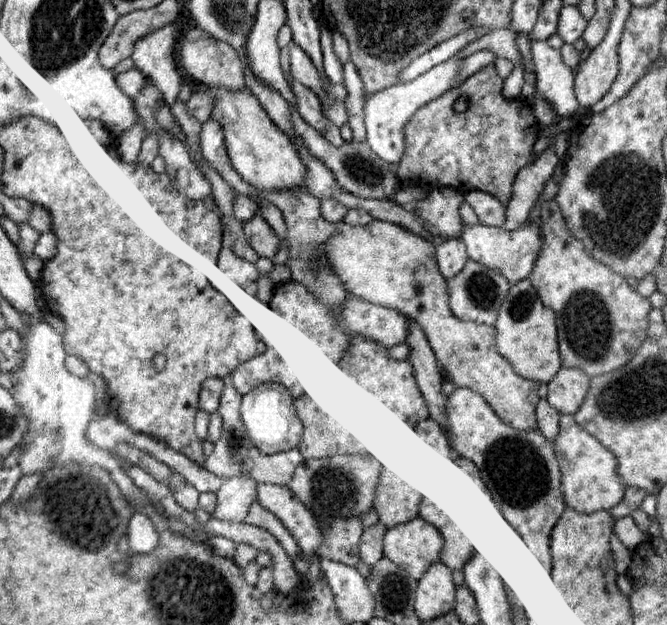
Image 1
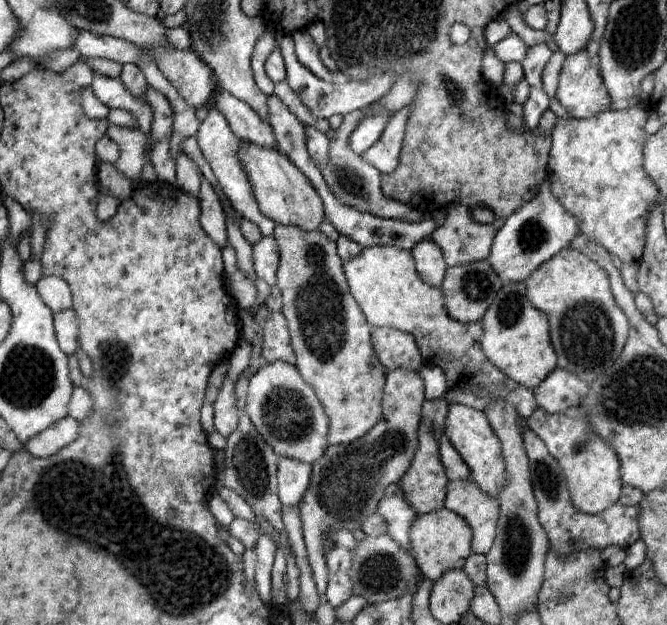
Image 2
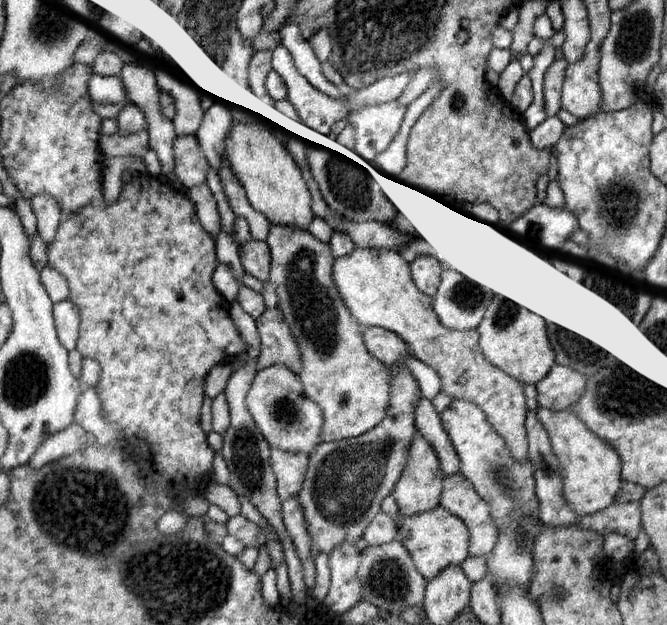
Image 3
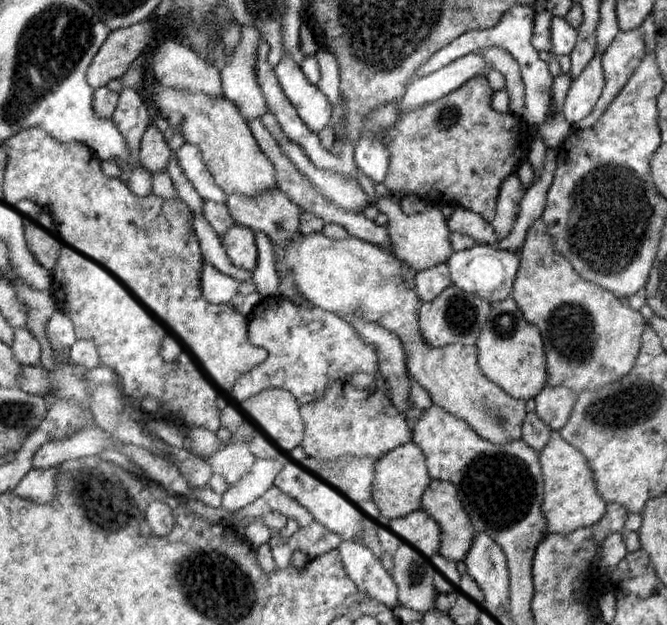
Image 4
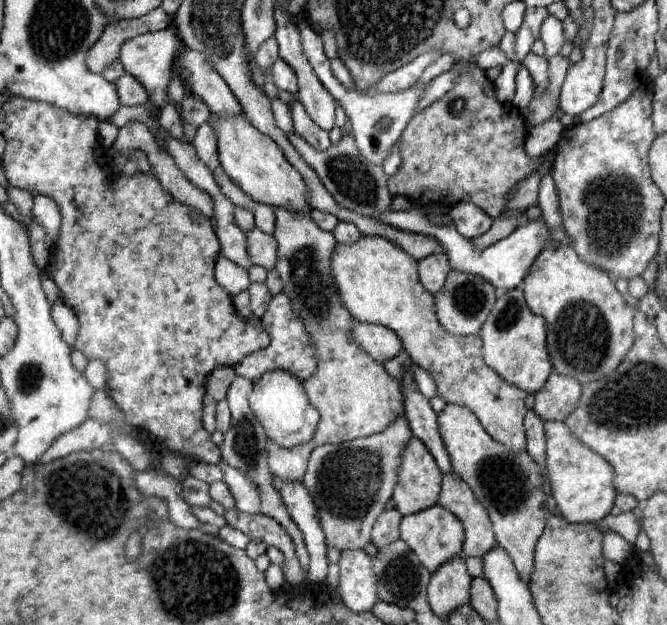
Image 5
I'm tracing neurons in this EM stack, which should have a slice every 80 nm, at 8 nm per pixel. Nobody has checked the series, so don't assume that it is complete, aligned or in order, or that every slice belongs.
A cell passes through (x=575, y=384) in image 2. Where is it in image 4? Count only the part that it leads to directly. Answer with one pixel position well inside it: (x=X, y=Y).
(x=553, y=405)

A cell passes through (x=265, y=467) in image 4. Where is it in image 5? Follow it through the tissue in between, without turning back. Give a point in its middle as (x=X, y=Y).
(x=247, y=497)

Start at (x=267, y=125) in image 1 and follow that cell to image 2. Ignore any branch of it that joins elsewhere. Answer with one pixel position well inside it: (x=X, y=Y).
(x=285, y=196)

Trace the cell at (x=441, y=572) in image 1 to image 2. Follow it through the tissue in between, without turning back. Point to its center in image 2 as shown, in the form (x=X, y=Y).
(x=452, y=596)

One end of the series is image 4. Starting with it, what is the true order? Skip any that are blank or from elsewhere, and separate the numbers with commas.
4, 1, 5, 3, 2

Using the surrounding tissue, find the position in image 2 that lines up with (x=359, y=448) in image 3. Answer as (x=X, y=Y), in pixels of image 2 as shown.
(x=360, y=449)

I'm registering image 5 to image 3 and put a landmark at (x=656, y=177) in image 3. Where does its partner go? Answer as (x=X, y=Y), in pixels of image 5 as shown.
(x=650, y=181)

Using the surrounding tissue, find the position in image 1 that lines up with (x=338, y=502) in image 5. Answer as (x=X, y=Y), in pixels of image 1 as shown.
(x=326, y=514)

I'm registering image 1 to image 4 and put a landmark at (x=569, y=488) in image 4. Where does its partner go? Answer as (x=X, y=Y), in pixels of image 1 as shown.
(x=583, y=474)

